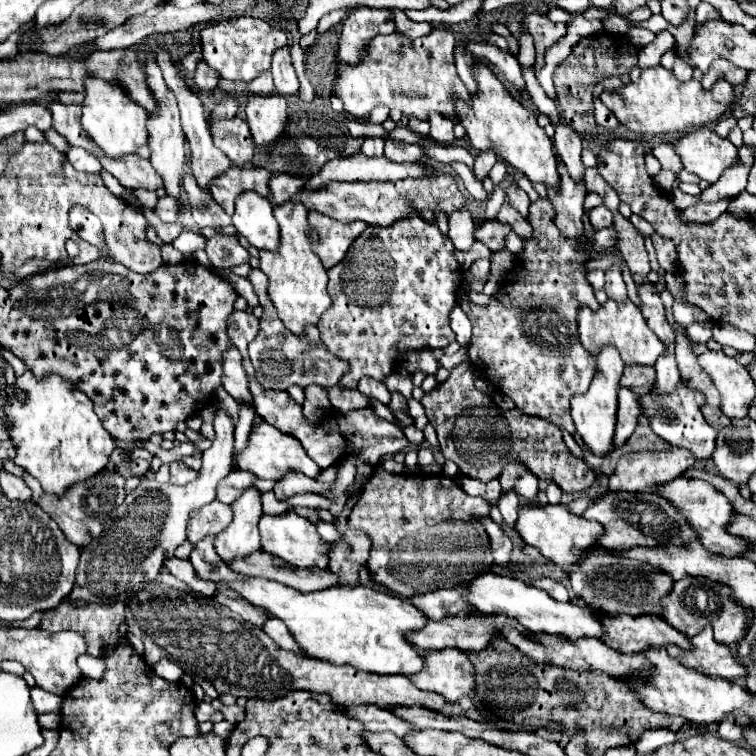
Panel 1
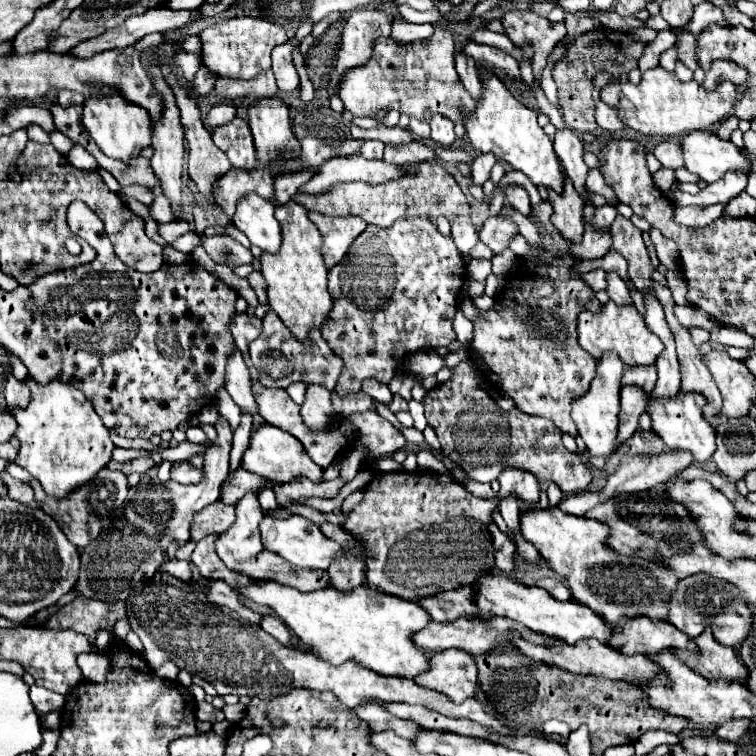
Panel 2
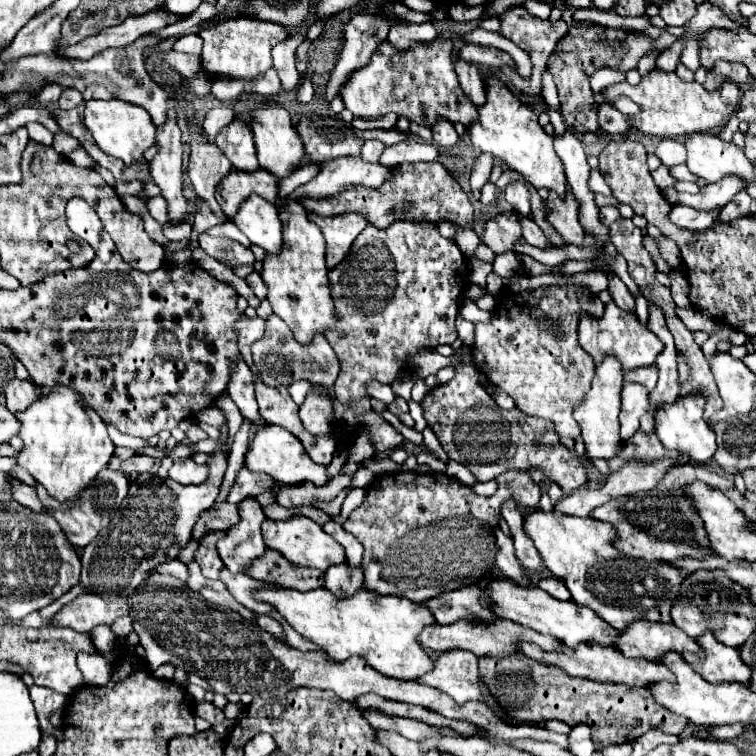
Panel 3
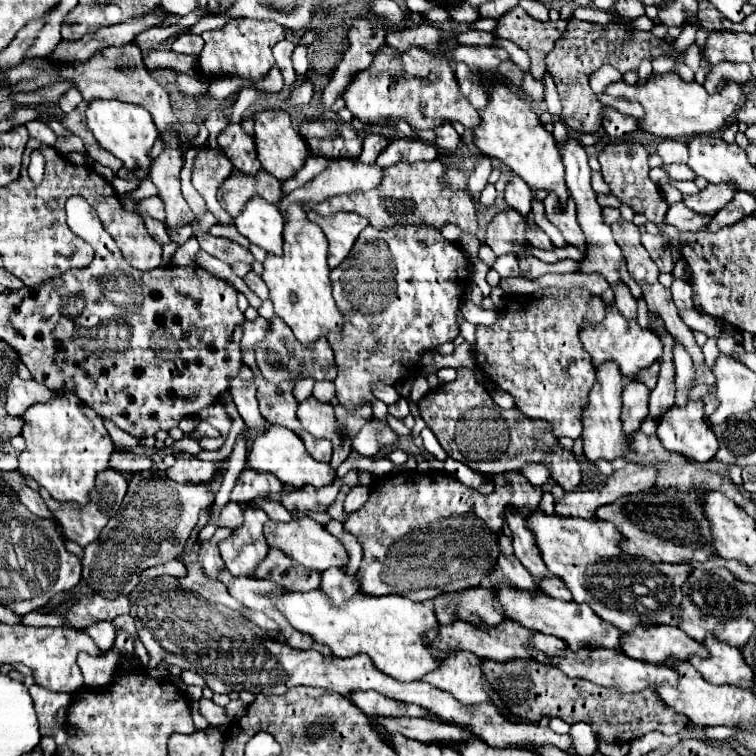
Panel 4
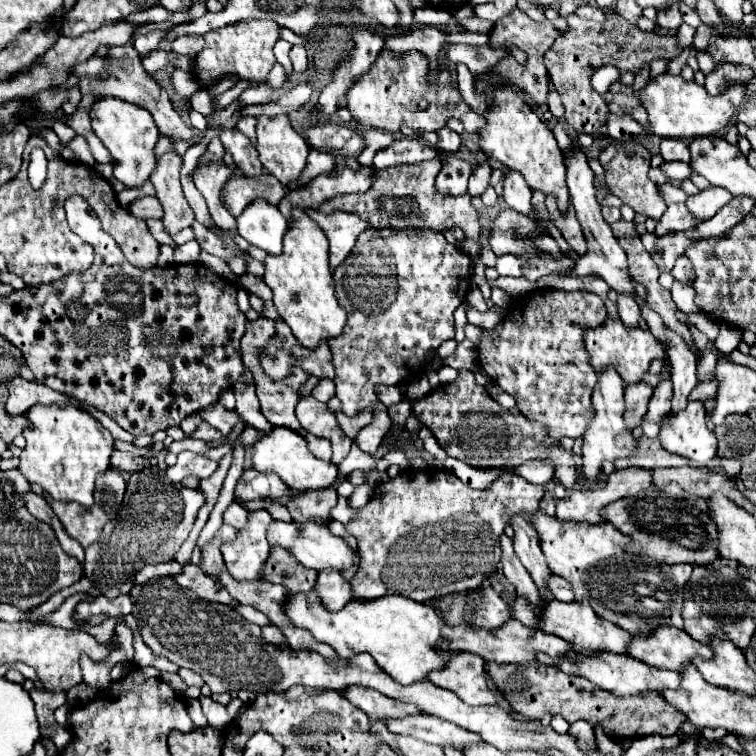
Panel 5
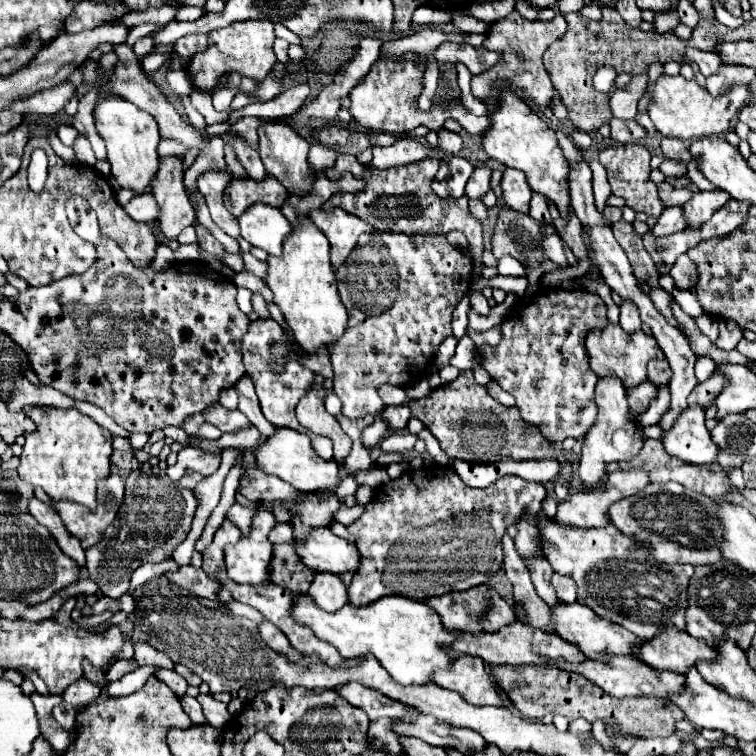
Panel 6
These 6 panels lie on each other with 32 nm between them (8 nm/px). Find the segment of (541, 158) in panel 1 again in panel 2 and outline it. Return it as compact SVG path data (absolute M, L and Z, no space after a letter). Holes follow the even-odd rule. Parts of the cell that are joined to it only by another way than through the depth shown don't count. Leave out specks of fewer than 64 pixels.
M480 70L480 80L482 80L482 100L476 102L474 114L464 124L472 146L480 152L492 152L496 158L508 162L514 170L524 172L534 186L546 186L560 194L564 190L562 164L552 148L552 140L538 126L536 110L520 104L504 86L504 82L498 80L494 74Z

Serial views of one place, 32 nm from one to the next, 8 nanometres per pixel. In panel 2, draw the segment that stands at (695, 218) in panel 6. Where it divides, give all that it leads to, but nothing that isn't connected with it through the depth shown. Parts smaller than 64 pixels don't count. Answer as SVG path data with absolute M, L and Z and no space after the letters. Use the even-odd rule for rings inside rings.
M728 172L728 176L722 176L716 184L708 184L702 188L696 196L676 190L676 206L714 206L714 204L726 204L734 196L738 196L746 188L744 176L740 172Z

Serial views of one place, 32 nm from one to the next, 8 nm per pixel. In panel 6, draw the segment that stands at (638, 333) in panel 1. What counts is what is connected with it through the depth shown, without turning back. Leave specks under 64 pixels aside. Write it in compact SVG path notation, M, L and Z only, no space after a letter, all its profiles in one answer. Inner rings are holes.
M608 324L604 330L592 330L586 336L586 350L590 356L590 368L598 378L606 378L610 374L618 376L624 384L626 390L642 384L646 380L646 364L648 360L654 358L664 358L658 342L654 340L654 336L644 334L642 330L636 334L626 334L620 326Z

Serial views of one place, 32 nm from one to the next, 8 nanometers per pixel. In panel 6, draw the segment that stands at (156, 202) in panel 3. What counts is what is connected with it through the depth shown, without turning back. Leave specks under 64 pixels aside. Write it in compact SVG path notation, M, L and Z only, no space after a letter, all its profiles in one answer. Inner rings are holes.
M152 194L134 196L126 206L122 206L124 212L134 218L136 222L150 222L156 218L156 202L152 200Z

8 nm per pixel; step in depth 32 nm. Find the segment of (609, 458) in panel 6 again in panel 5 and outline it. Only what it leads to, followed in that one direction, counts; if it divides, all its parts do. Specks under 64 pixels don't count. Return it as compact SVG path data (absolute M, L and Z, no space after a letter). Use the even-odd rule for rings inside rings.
M604 372L604 376L598 376L598 384L592 392L592 404L596 408L596 416L592 424L588 424L588 432L584 432L584 444L582 444L582 468L580 474L588 482L596 482L602 474L602 462L616 462L620 458L630 458L638 452L638 442L634 438L634 430L626 428L624 422L624 382L616 372Z

